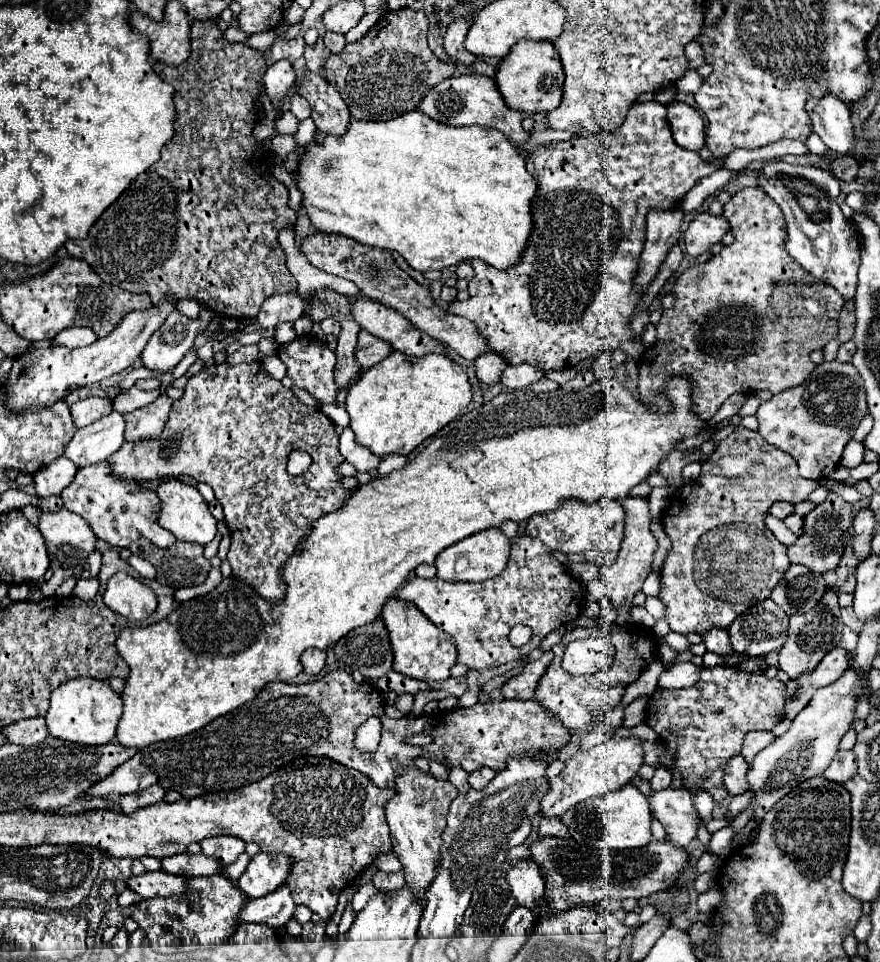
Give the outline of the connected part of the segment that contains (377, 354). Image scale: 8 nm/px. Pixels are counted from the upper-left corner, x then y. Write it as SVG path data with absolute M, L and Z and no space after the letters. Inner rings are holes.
M360 331L360 337L358 337L358 347L356 347L356 359L360 363L360 369L366 371L370 369L372 365L376 365L382 357L388 357L392 351L390 343L386 343L384 339L380 337L374 337L370 335L368 331Z

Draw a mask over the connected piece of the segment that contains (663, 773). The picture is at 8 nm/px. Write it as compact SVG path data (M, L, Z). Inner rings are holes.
M666 767L656 769L654 777L650 779L650 785L652 785L654 791L662 791L662 789L666 789L666 787L670 787L670 783L672 783L672 773L670 773Z

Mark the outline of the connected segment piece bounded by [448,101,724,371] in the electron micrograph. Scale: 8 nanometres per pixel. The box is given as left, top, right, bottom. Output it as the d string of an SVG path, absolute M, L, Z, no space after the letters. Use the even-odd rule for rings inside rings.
M648 101L648 103L634 103L634 107L630 107L624 123L616 129L616 131L602 130L597 134L588 137L576 137L564 143L548 143L542 145L540 149L532 151L528 155L528 171L532 175L536 175L538 179L538 193L532 205L532 215L534 215L534 231L530 235L530 243L522 255L522 263L518 263L518 267L512 267L510 271L494 271L488 263L480 263L480 261L472 261L474 267L474 277L468 283L468 301L454 301L448 305L448 313L452 315L460 315L470 319L472 323L476 323L478 331L482 335L486 335L486 341L490 343L490 349L494 353L498 353L504 361L508 361L510 365L520 365L520 363L528 363L528 365L536 365L542 367L544 371L554 369L554 371L562 371L562 369L570 369L574 365L578 365L580 361L590 359L596 351L602 349L622 349L628 357L638 359L644 351L644 343L638 335L634 335L632 327L630 327L630 317L634 313L636 303L642 299L642 293L634 289L632 281L634 275L638 273L638 261L640 261L640 253L644 249L644 239L646 239L646 213L650 211L650 207L662 207L662 209L670 209L676 207L682 197L686 195L686 191L702 177L714 173L720 165L724 163L724 159L714 159L712 163L706 163L698 157L696 151L686 151L682 147L678 147L670 135L670 125L666 123L666 107L658 101Z

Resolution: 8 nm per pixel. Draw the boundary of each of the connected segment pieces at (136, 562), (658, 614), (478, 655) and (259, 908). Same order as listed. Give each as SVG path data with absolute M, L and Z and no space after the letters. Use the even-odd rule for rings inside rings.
M131 555L128 563L139 573L141 578L154 579L156 576L155 567L148 561L136 556Z
M648 597L648 599L646 599L646 611L648 611L650 615L654 615L654 619L662 619L662 617L664 617L662 601L656 599L656 597Z
M530 535L514 539L514 551L504 571L482 583L448 583L438 577L420 579L412 577L396 591L400 601L416 605L436 627L446 631L458 647L458 661L470 669L500 667L504 663L518 661L532 649L540 647L540 641L556 627L576 621L582 611L582 589L572 579L564 565L550 557L550 549ZM516 625L528 625L532 639L516 649L508 641L510 629Z
M282 885L266 897L250 899L248 905L242 909L240 919L244 923L266 923L278 929L288 923L288 919L294 915L294 909L296 905L290 895L290 889Z

